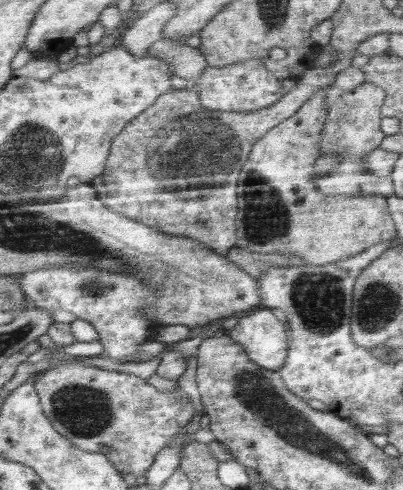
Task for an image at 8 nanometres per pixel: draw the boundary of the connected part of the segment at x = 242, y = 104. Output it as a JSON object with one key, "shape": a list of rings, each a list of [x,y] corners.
{"shape":[[[246,60],[222,68],[208,65],[196,84],[204,107],[217,111],[248,112],[279,102],[283,98],[281,82],[273,73],[268,72],[264,64],[260,64],[260,60]]]}

